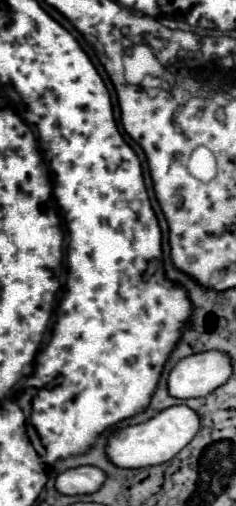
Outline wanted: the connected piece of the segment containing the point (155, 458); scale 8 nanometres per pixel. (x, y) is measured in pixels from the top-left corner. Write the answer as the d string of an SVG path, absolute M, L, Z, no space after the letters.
M184 404L170 406L158 412L148 422L114 432L108 442L108 458L120 468L146 468L146 466L164 464L172 460L196 436L198 430L200 430L200 416L196 416L192 408Z

